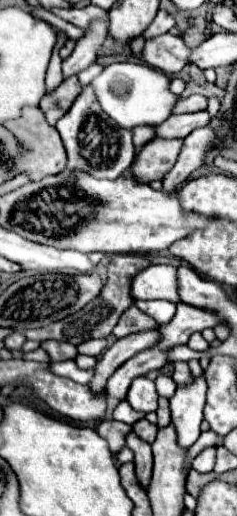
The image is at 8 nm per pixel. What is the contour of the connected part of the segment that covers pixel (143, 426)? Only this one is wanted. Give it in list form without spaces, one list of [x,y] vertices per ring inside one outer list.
[[[146,419],[134,423],[134,433],[136,433],[142,441],[146,441],[146,443],[154,443],[154,439],[156,439],[156,431],[158,431],[158,427],[152,425],[152,423],[148,423]]]

